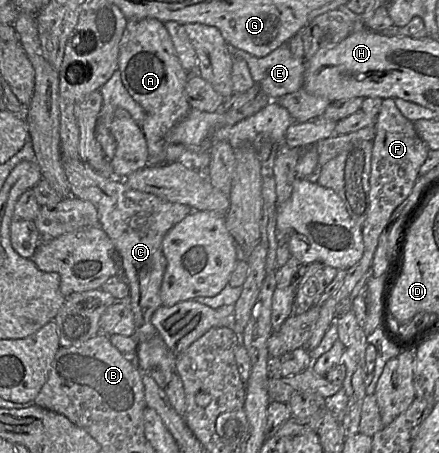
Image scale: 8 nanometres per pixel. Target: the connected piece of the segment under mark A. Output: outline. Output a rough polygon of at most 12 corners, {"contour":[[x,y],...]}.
{"contour":[[128,20],[119,75],[145,112],[148,165],[190,110],[165,25]]}

